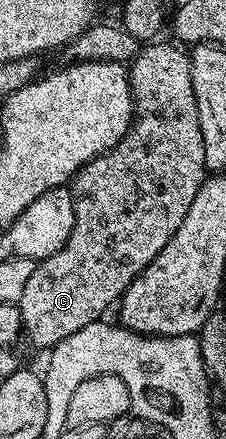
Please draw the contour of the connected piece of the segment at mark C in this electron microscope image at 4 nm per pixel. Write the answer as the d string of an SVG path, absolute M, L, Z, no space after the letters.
M151 41L146 45L140 46L138 53L129 63L129 78L131 80L131 100L135 102L135 113L131 121L131 127L125 133L123 139L113 149L109 149L103 155L96 157L92 163L86 163L83 168L75 174L75 178L69 184L69 190L73 197L73 233L69 233L69 241L57 253L53 253L48 259L40 259L35 264L33 274L30 275L28 283L25 285L25 293L21 293L18 301L19 312L23 318L21 324L25 332L25 339L28 339L35 347L50 349L65 341L69 333L83 331L85 325L100 322L107 310L114 308L122 299L127 286L144 271L157 257L161 249L177 233L185 213L189 213L189 205L193 205L193 197L197 197L197 189L201 189L204 179L209 172L205 161L205 141L201 137L201 121L197 117L197 97L193 97L193 73L191 72L190 54L182 46L174 45L170 47L164 41Z

